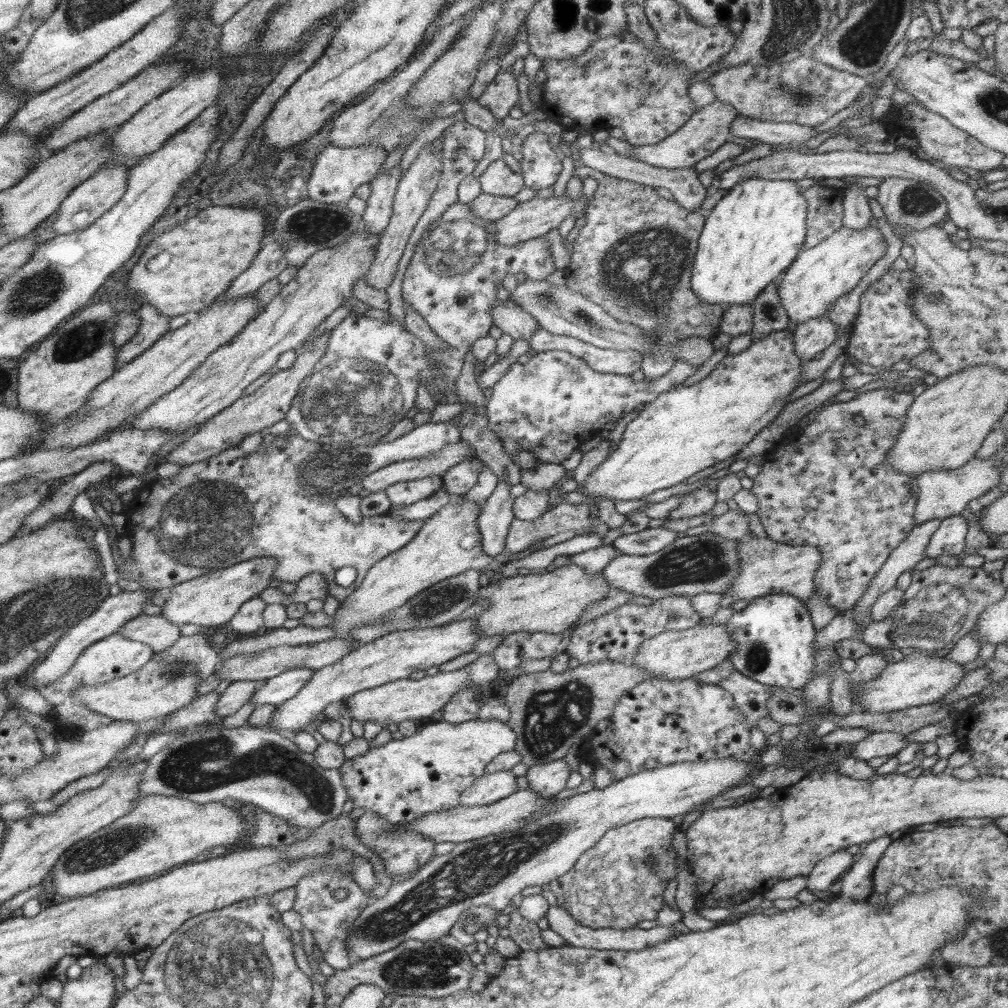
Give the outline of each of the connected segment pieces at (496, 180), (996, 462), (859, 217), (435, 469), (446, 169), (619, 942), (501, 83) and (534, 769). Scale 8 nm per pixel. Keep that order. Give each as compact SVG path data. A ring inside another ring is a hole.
M502 158L491 162L477 180L480 181L482 193L506 198L514 197L525 187L523 176L515 173Z
M990 455L986 458L974 457L960 468L923 472L924 474L914 479L918 485L917 505L914 513L915 524L960 515L960 512L968 507L970 501L976 500L992 488L998 487L1001 464L1003 462L1000 459L995 459L994 455Z
M854 183L843 191L843 227L850 228L850 230L864 230L871 226L874 214L864 194L865 187Z
M466 441L446 445L438 452L424 455L420 458L408 459L388 464L366 474L360 481L362 490L372 493L384 491L392 484L426 478L427 476L444 476L448 469L464 460L470 459L469 450L471 446Z
M456 121L446 128L441 135L441 161L443 164L442 172L440 173L440 180L437 184L436 190L432 193L432 197L424 210L423 216L419 219L410 236L410 246L422 239L424 234L430 230L434 222L442 218L442 214L456 204L458 201L458 184L463 178L472 175L476 165L482 160L486 150L486 135L485 132L470 124L468 121Z
M549 906L547 918L550 930L554 930L556 934L560 934L566 944L574 947L593 948L598 950L637 950L654 946L658 943L663 943L665 940L675 937L673 924L668 926L657 925L650 929L638 929L632 927L629 929L618 928L590 928L588 925L580 924L579 921L573 918L573 916L566 912L559 906Z
M509 67L498 71L494 82L488 83L476 102L486 107L497 120L502 120L514 108L517 100L519 100L517 81L512 75L512 67Z
M564 759L531 766L525 775L528 779L528 789L532 789L545 799L550 799L560 790L564 790L570 776L570 770Z

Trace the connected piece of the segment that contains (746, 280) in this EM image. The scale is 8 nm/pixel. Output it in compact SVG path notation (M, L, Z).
M748 177L739 180L726 190L726 196L705 218L699 237L690 286L701 301L711 305L748 305L768 286L778 281L801 252L807 234L806 200L793 180L768 180L764 177Z

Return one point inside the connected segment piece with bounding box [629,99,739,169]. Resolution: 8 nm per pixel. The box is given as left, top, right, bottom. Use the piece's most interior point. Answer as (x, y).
(707, 129)

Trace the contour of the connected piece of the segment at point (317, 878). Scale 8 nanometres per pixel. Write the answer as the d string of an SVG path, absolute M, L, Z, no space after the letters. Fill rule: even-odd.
M336 869L314 871L299 878L296 886L296 900L293 909L301 916L304 928L312 932L319 949L323 952L323 960L335 970L346 970L354 962L348 958L347 938L351 933L353 922L370 903L365 899L363 890L348 875ZM338 888L346 888L348 896L343 901L334 899L333 893Z

